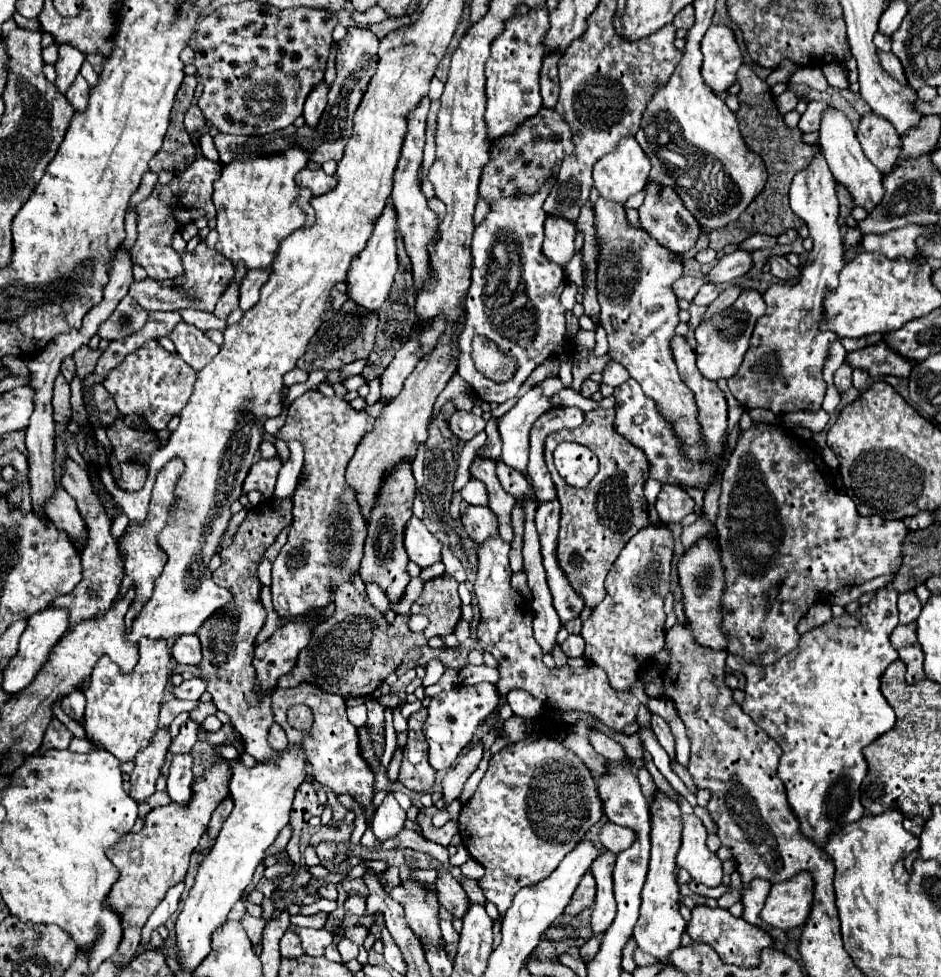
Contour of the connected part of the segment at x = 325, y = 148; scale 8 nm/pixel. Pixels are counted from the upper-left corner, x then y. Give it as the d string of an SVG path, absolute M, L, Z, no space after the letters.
M348 27L346 37L338 43L338 53L336 53L336 81L330 87L328 93L328 105L326 111L320 117L320 123L316 127L310 125L290 125L286 129L274 131L270 135L262 135L262 137L246 137L246 135L222 135L218 133L214 137L214 145L216 151L220 155L222 163L230 163L230 161L248 161L248 159L256 159L256 157L266 157L272 153L284 153L292 147L300 147L304 153L308 153L308 157L316 163L326 163L328 159L340 159L346 147L346 141L352 135L352 117L356 107L360 105L360 99L366 91L366 85L370 81L370 77L374 75L374 65L376 65L376 51L378 51L378 37L368 29L368 27Z

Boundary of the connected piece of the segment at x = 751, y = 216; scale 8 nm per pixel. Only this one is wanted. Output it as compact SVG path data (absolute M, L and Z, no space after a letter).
M742 65L738 71L738 83L742 87L738 93L740 109L736 113L738 123L740 123L740 133L742 133L746 145L750 145L750 149L754 149L764 159L766 169L768 169L768 183L764 187L764 195L760 193L748 205L744 215L740 215L740 219L736 219L734 223L730 223L722 229L714 229L710 233L710 249L714 249L714 251L720 251L730 243L738 245L754 233L766 233L766 235L778 237L786 229L798 231L800 227L804 227L804 221L800 217L796 217L788 205L788 187L790 187L792 175L806 169L818 153L818 145L808 145L802 141L802 131L798 127L794 127L794 129L786 127L782 115L778 113L778 109L774 105L774 95L770 93L770 87L752 69Z

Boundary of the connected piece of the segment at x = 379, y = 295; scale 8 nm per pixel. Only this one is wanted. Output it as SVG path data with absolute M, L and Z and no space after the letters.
M386 205L382 215L374 219L374 229L370 239L366 241L364 249L352 259L350 267L350 277L346 279L348 283L348 297L362 305L366 311L378 311L380 305L386 301L394 287L394 277L400 267L400 259L396 253L396 231L398 231L398 215L394 205Z

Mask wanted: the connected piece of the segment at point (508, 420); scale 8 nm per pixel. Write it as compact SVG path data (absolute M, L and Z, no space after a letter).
M556 375L556 377L548 377L548 379L544 379L542 383L534 385L526 395L522 395L522 397L518 399L518 403L516 403L506 415L502 415L502 417L498 419L500 437L502 437L502 443L504 443L504 447L502 447L502 457L500 457L500 459L502 459L506 465L510 465L510 467L514 467L514 469L518 469L520 473L526 475L528 435L530 435L530 429L532 429L534 421L536 421L542 413L546 413L548 409L552 409L550 399L552 399L558 391L562 391L562 389L564 389L564 385L562 385L562 381L560 381L558 375Z

